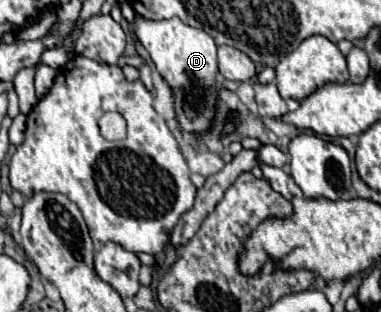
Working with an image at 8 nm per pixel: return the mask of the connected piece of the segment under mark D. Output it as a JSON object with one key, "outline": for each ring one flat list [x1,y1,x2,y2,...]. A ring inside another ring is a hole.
{"outline":[[139,18,135,22,135,30,137,40,145,46,157,72,173,92,173,110,181,130,187,134,207,134,217,108,217,46,211,36,199,28,183,24,179,18,159,22]]}

